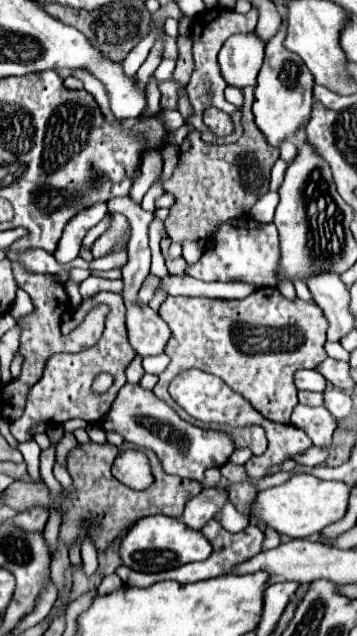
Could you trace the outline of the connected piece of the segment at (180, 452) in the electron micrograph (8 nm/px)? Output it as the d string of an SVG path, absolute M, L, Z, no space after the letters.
M125 384L119 390L119 396L115 398L109 414L103 416L99 426L105 432L117 432L119 436L123 436L125 442L131 442L139 448L153 450L167 474L175 474L199 482L203 482L203 472L207 468L227 464L229 456L235 450L235 442L231 434L187 424L177 416L173 408L169 408L151 390L145 390L139 384Z

